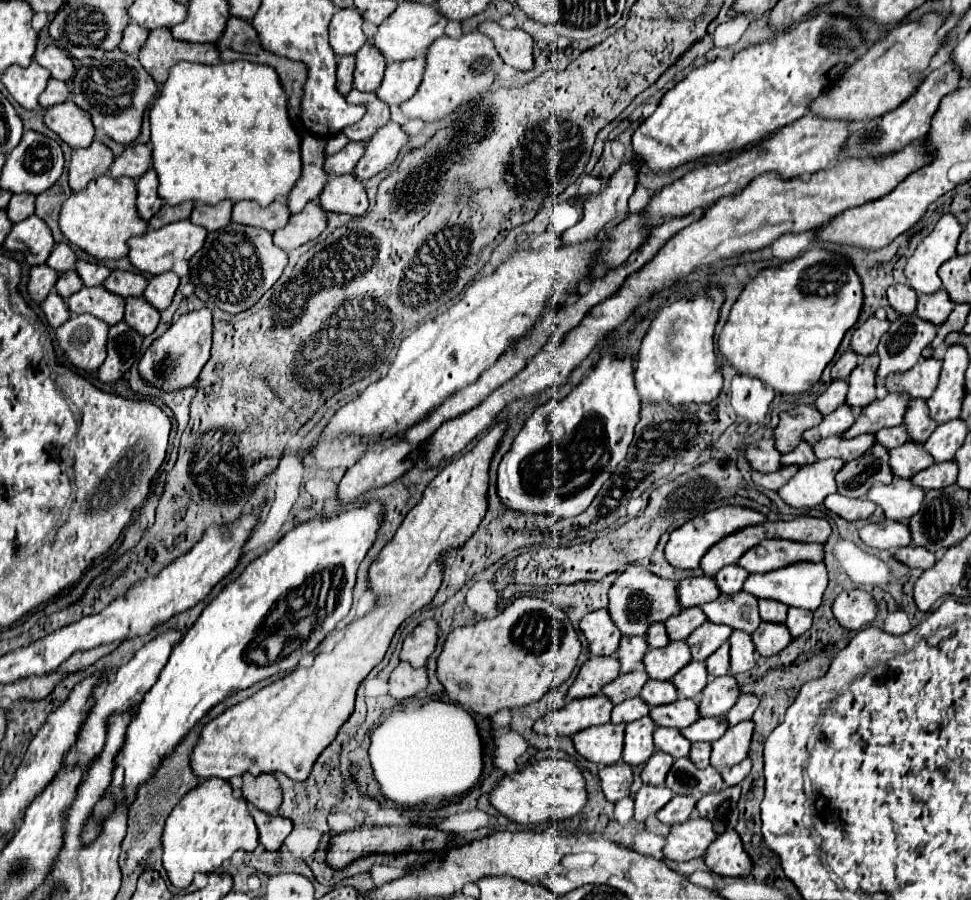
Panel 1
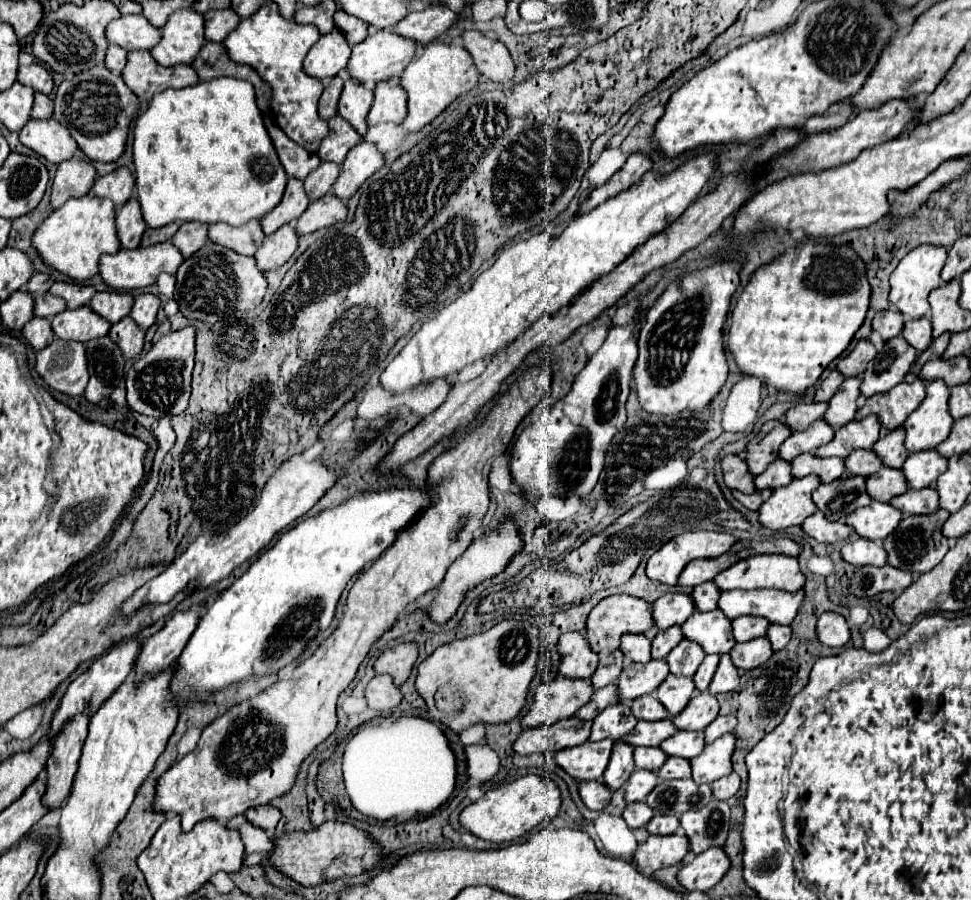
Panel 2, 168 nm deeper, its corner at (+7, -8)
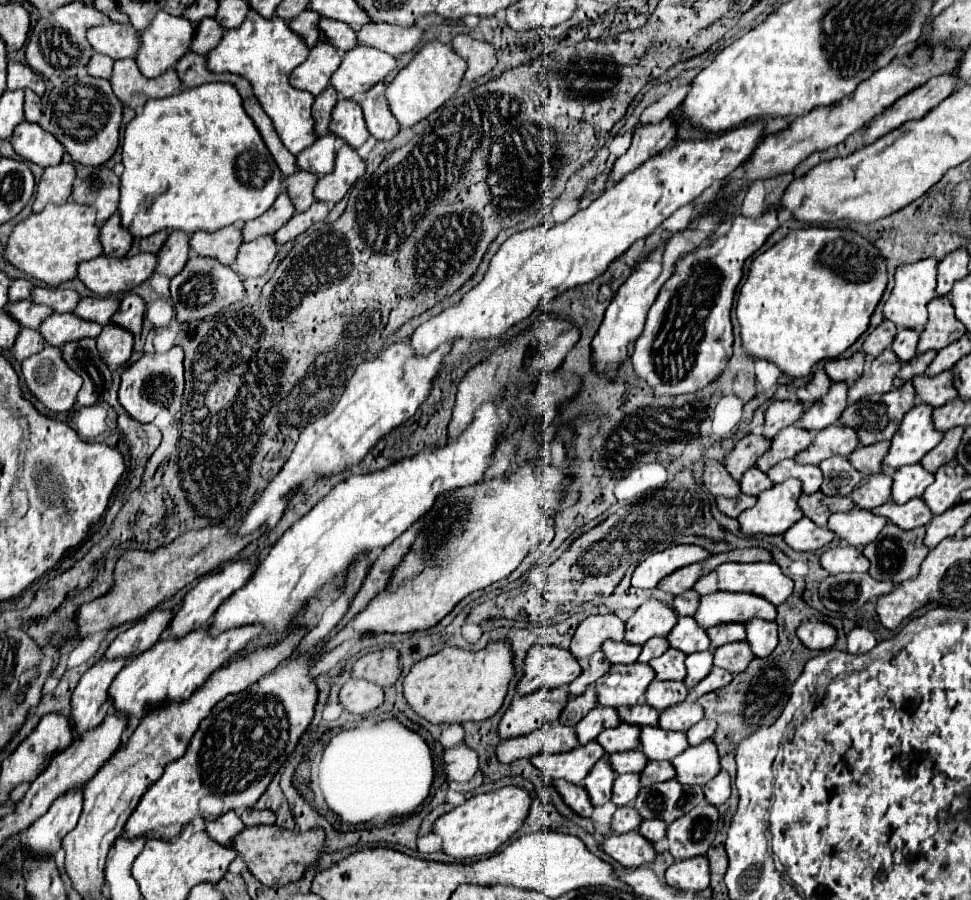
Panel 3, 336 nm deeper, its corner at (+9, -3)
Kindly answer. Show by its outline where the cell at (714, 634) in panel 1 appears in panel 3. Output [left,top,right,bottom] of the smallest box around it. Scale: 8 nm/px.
[649,647,687,681]

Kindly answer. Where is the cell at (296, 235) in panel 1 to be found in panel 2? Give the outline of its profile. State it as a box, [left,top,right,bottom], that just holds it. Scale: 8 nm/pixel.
[253,224,299,272]

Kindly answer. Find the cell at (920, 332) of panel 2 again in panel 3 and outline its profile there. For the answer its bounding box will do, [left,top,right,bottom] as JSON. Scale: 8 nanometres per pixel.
[891,329,919,361]

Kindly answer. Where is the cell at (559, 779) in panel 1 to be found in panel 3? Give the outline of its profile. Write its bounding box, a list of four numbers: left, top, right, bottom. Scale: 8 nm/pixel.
[433,785,531,857]

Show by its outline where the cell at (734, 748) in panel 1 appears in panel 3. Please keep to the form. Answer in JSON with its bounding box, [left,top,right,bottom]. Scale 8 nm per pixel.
[671,739,721,785]

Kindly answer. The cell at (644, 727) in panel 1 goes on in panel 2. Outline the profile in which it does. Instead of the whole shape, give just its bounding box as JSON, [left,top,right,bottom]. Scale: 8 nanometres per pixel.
[601,744,635,790]

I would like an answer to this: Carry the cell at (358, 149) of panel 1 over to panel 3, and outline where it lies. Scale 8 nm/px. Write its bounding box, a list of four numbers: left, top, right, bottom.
[285,171,319,211]

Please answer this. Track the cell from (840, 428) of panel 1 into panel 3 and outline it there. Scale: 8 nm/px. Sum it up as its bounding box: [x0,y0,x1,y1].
[755,425,813,471]

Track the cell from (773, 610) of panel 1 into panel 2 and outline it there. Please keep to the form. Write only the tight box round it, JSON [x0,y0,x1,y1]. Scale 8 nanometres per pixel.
[731,616,769,642]

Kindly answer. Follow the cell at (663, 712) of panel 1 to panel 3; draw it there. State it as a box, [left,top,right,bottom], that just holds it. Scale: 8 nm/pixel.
[597,723,641,753]

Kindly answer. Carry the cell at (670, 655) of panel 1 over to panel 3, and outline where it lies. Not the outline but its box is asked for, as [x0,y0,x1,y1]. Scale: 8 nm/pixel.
[595,663,655,707]

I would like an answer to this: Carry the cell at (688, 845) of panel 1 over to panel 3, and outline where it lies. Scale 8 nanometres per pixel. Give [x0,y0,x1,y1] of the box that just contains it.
[603,831,657,867]

